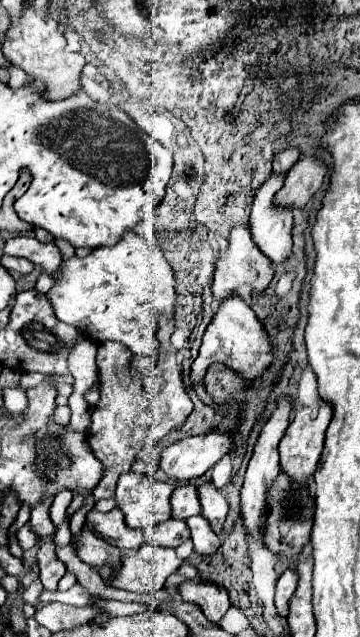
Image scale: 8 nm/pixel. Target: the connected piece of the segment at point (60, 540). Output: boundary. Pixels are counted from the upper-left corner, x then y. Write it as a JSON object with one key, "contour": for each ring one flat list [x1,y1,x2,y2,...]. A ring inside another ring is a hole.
{"contour":[[66,515,66,522,63,522,57,529,57,532,53,538,56,545,56,550,68,545,72,541,69,522,71,516]]}

